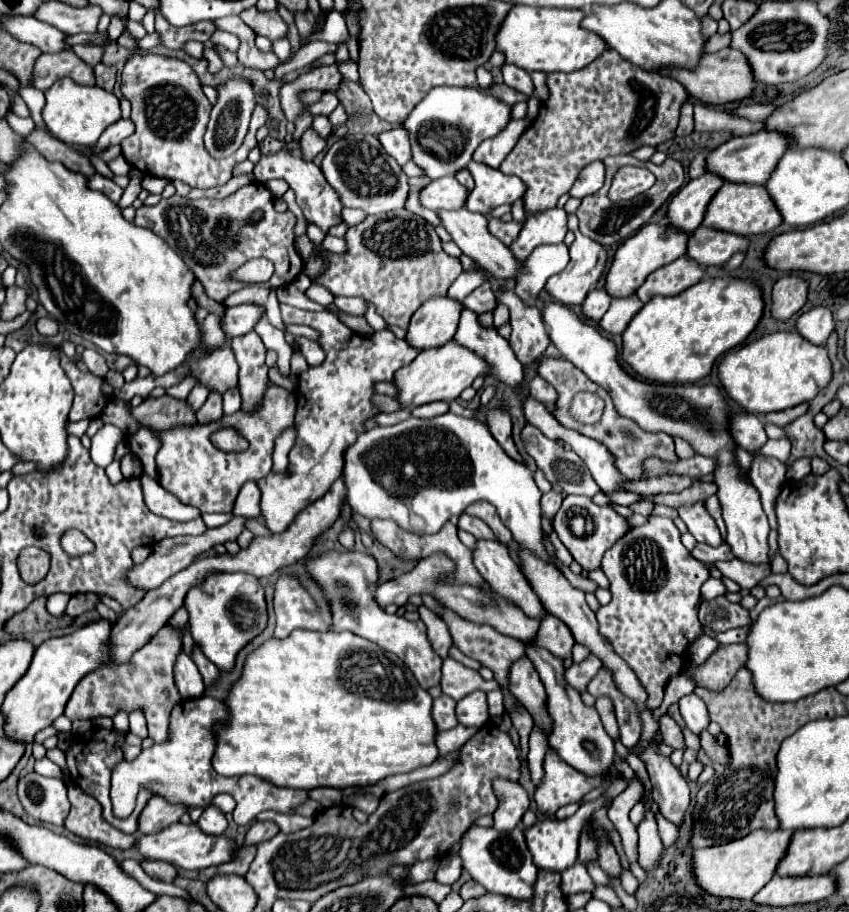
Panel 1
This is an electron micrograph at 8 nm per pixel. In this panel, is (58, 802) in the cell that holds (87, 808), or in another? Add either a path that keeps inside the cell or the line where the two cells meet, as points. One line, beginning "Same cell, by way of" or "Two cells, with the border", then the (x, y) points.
Two cells, with the border (64, 824), (65, 819), (68, 817), (71, 808), (71, 804), (69, 802), (67, 795), (66, 783)

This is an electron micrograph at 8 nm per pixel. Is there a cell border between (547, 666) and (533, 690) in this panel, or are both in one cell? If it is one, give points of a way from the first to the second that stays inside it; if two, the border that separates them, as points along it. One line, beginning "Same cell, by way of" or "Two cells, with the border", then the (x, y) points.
Two cells, with the border (525, 655), (532, 660), (533, 667), (536, 667), (537, 675), (540, 675), (541, 683), (544, 684), (545, 691), (547, 692), (548, 714)

